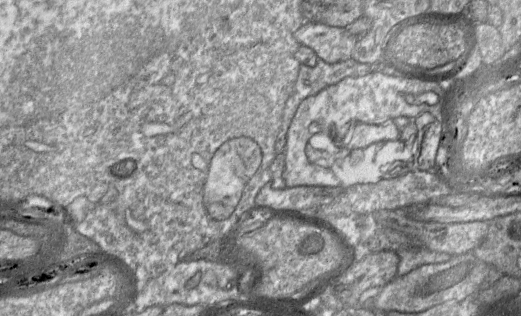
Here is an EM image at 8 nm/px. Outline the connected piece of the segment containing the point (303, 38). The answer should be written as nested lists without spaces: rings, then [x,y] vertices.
[[[307,22],[294,33],[300,45],[314,50],[320,60],[336,63],[351,58],[358,37],[347,28],[334,27],[322,22]]]

